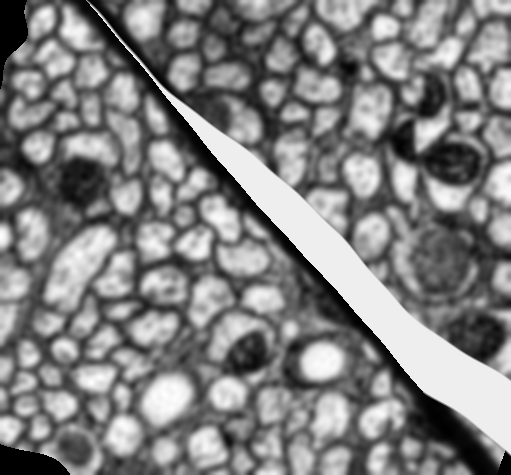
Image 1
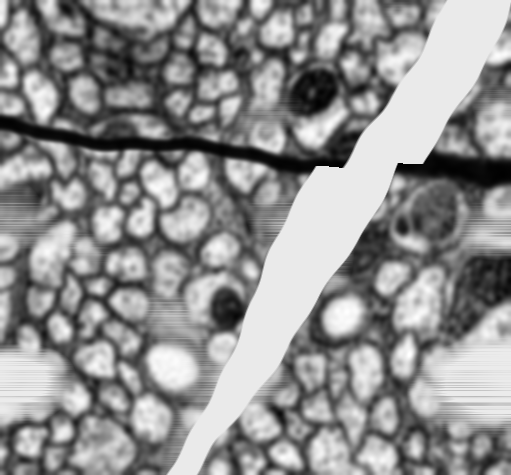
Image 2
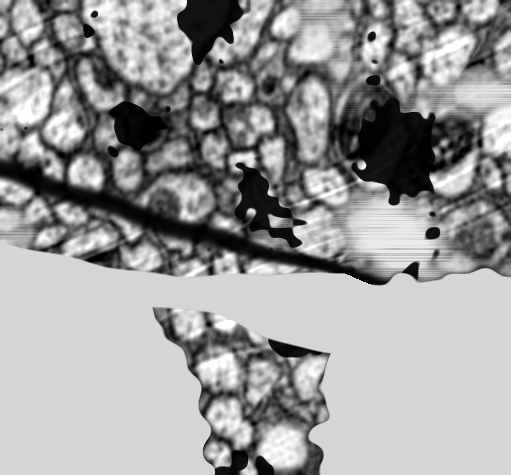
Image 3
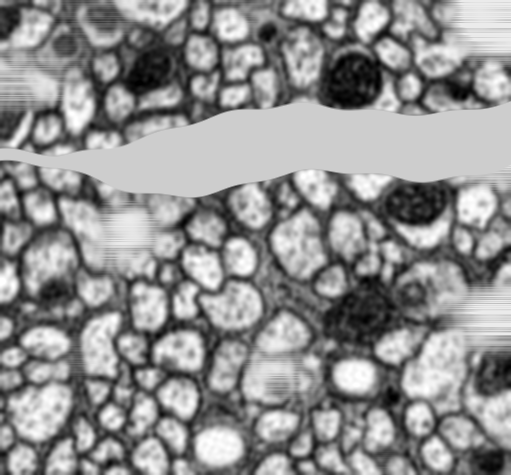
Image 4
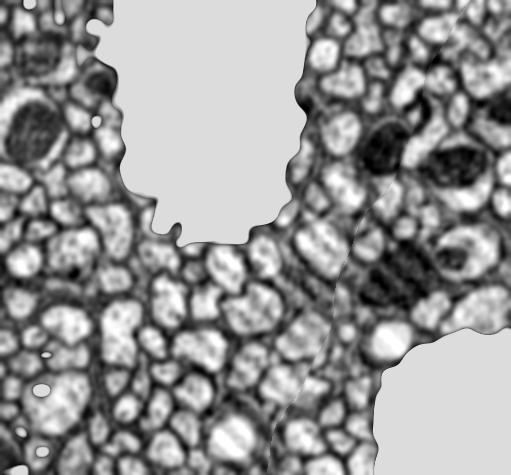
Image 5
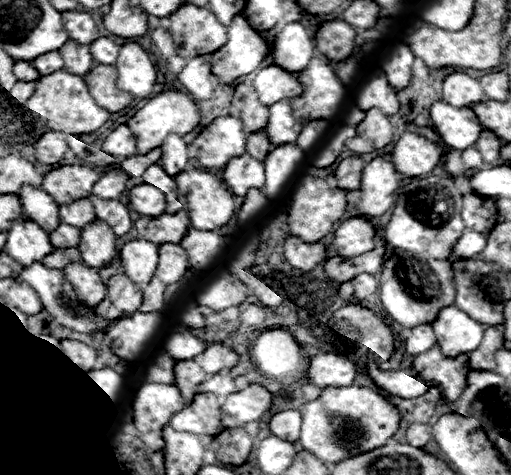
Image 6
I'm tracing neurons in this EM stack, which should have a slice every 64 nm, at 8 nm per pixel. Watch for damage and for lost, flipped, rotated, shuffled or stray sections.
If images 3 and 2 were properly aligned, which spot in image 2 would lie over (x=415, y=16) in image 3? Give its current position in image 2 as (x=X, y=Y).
(x=375, y=15)

